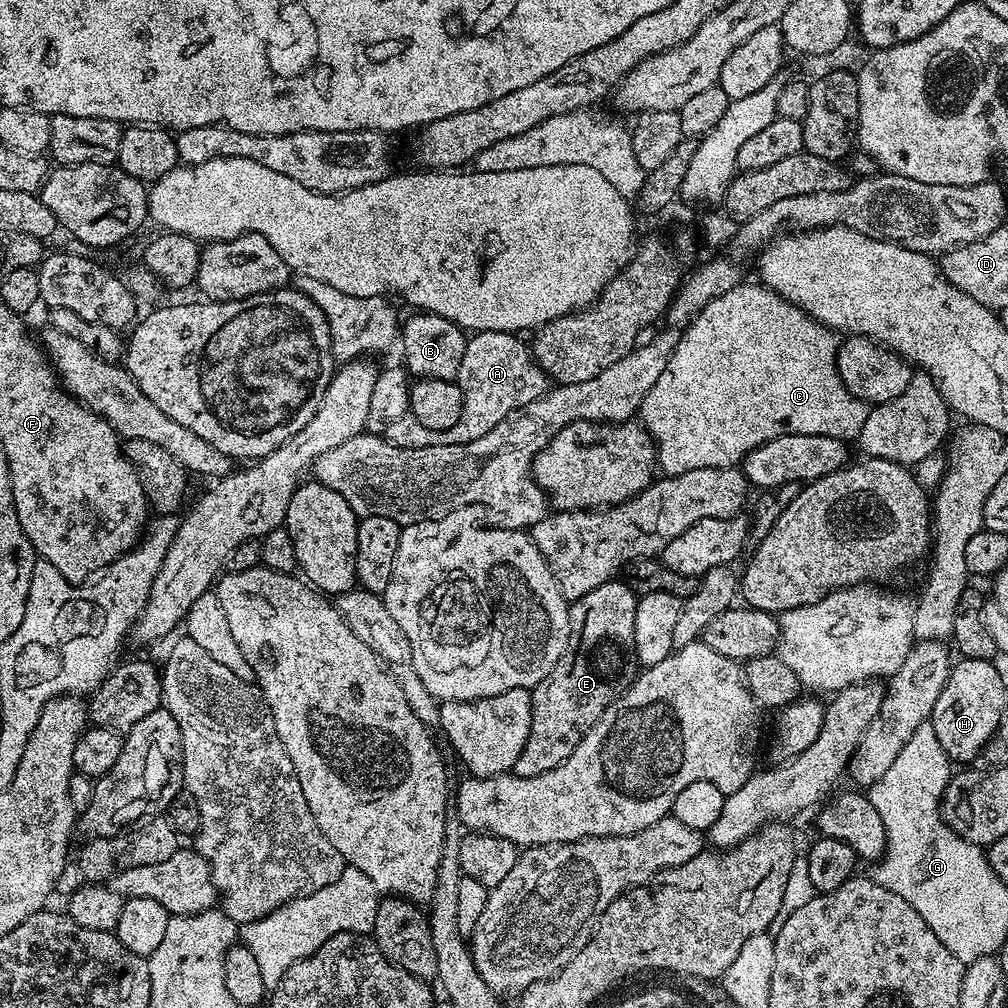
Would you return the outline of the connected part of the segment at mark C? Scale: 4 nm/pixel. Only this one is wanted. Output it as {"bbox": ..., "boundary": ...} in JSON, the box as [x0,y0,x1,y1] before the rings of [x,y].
{"bbox":[638,282,869,476],"boundary":[[[741,282],[734,290],[714,298],[705,308],[701,308],[688,327],[680,334],[680,340],[672,351],[672,357],[666,362],[666,370],[658,377],[658,382],[650,386],[650,394],[642,402],[638,413],[639,423],[643,424],[652,435],[652,443],[656,446],[656,463],[659,471],[665,476],[677,476],[686,474],[686,470],[702,470],[703,468],[731,468],[743,461],[744,455],[766,442],[770,438],[778,438],[782,434],[826,434],[839,440],[847,437],[847,432],[856,434],[860,427],[866,422],[869,405],[860,400],[842,382],[836,365],[836,350],[838,347],[838,336],[833,329],[827,328],[825,324],[819,324],[813,316],[809,316],[804,309],[791,304],[786,298],[779,296],[773,288],[763,283],[747,284]]]}

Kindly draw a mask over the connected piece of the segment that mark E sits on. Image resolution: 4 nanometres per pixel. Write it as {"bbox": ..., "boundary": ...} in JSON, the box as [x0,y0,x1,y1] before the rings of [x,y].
{"bbox":[511,578,637,778],"boundary":[[[613,578],[569,607],[568,645],[554,670],[531,689],[530,738],[526,738],[526,746],[522,746],[511,775],[538,778],[538,774],[546,774],[546,770],[566,762],[606,706],[624,693],[630,683],[628,660],[630,664],[637,599],[627,584]]]}

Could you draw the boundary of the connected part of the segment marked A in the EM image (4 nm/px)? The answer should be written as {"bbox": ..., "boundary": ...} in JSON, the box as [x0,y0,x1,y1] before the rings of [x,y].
{"bbox":[382,331,548,448],"boundary":[[[482,331],[473,333],[462,354],[455,381],[462,390],[463,410],[450,430],[431,430],[411,414],[394,419],[382,433],[384,440],[403,448],[425,448],[461,444],[482,438],[504,417],[544,395],[548,377],[534,361],[531,349],[515,333]]]}

